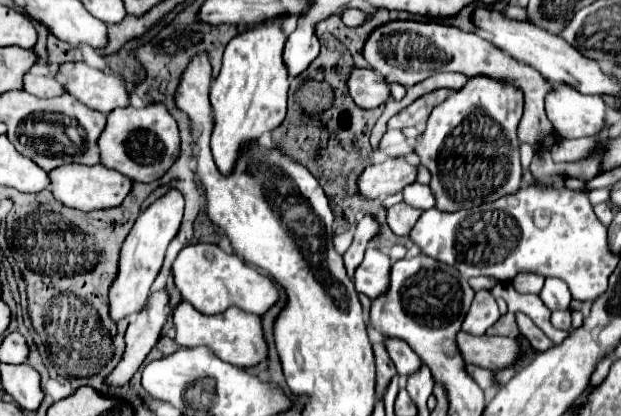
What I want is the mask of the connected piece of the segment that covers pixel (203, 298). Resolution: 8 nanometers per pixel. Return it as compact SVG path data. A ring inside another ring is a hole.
M199 243L183 247L173 261L173 275L183 299L205 315L223 313L233 305L247 313L265 315L279 301L279 289L269 277L261 275L255 267L247 267L237 255L227 255L217 245Z

